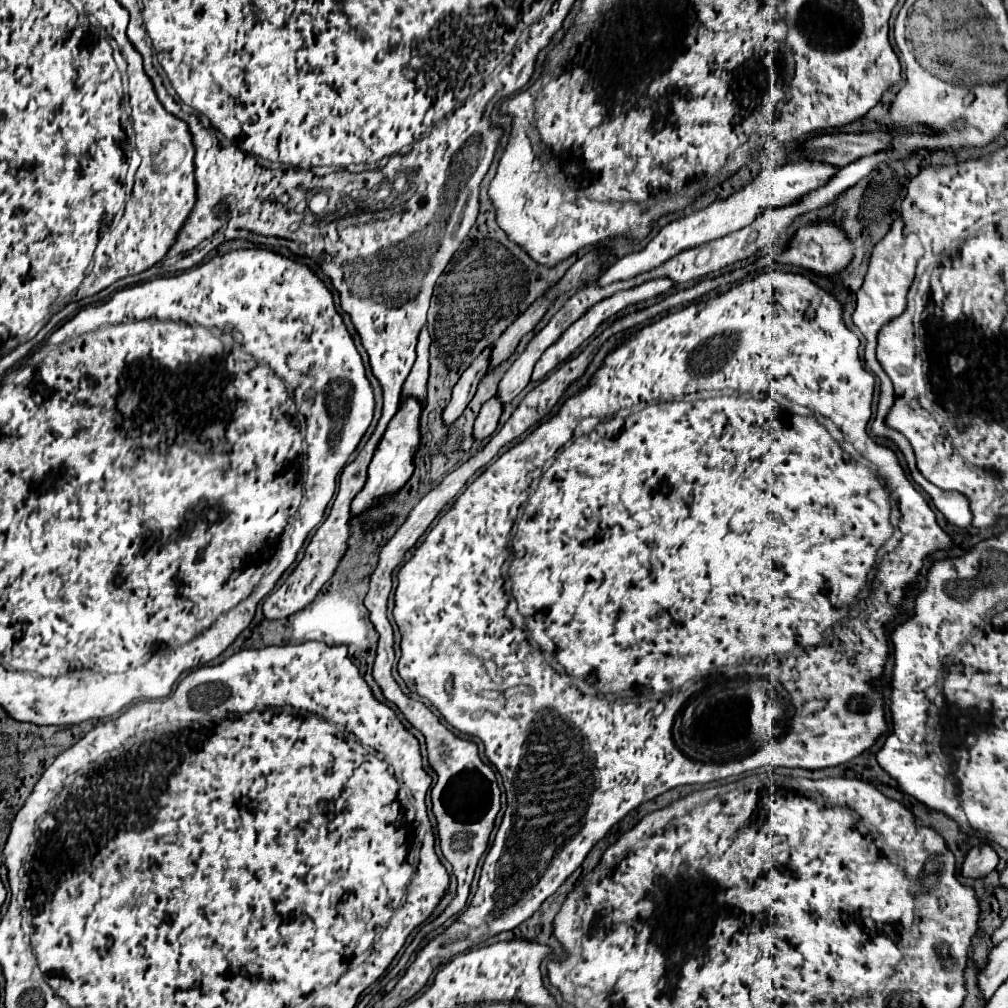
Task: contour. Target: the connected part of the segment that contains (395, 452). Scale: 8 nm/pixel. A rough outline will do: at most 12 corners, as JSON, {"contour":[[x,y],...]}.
{"contour":[[408,396],[388,422],[352,502],[364,512],[412,476],[422,402]]}

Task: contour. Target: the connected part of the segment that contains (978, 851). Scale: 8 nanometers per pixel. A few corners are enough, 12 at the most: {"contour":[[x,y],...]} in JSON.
{"contour":[[992,844],[966,854],[962,874],[982,878],[998,866]]}

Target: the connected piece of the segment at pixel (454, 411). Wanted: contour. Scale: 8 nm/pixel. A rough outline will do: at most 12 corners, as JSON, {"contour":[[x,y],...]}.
{"contour":[[492,346],[474,358],[454,386],[444,410],[452,422],[472,400],[478,382],[488,372]]}

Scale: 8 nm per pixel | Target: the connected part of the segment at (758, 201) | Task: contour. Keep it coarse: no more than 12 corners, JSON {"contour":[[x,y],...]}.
{"contour":[[834,166],[764,168],[728,198],[666,224],[598,284],[632,278],[678,250],[802,198]]}

